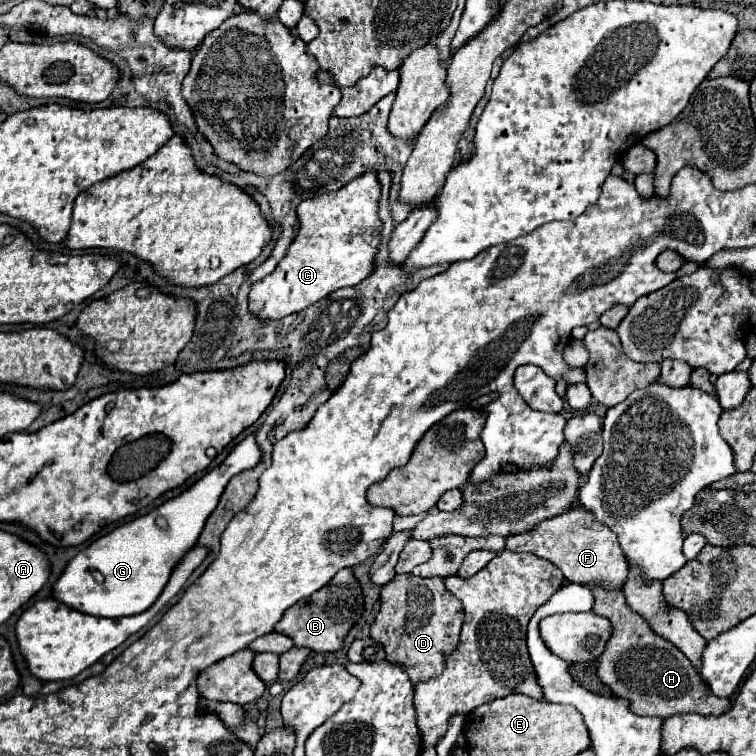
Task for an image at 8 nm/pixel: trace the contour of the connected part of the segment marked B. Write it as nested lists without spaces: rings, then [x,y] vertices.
[[[342,569],[326,587],[314,593],[314,597],[308,597],[306,601],[298,601],[298,605],[292,605],[290,609],[286,609],[286,617],[278,621],[274,631],[288,635],[296,647],[306,647],[316,653],[338,651],[342,647],[344,637],[352,629],[352,625],[360,619],[362,611],[364,611],[362,589],[352,569]]]

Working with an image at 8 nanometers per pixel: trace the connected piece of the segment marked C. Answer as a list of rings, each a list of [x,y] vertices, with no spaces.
[[[366,171],[340,191],[302,201],[298,205],[298,235],[286,249],[274,273],[256,281],[248,295],[248,311],[260,323],[280,321],[298,313],[330,293],[358,285],[372,273],[374,255],[380,243],[382,223],[378,219],[380,183],[376,171]]]

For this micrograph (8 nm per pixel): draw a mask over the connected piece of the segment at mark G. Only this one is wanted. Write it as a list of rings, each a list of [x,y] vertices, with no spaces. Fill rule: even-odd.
[[[248,435],[230,451],[220,467],[200,477],[188,491],[166,501],[158,509],[152,509],[148,515],[116,527],[108,535],[82,549],[52,585],[52,599],[58,599],[66,607],[80,613],[112,619],[146,611],[162,593],[162,587],[168,583],[174,565],[188,549],[196,545],[200,531],[208,515],[216,509],[228,481],[240,471],[256,467],[260,457],[262,453],[254,435]],[[156,517],[164,517],[168,521],[168,531],[156,527]]]

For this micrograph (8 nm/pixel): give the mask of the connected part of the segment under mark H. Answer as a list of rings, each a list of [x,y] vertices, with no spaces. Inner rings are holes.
[[[586,585],[594,595],[592,611],[606,615],[612,623],[612,637],[606,643],[606,651],[598,659],[598,677],[612,689],[616,697],[624,697],[630,703],[630,711],[638,715],[656,715],[660,719],[676,713],[700,713],[722,715],[730,709],[730,699],[714,697],[704,681],[700,681],[688,657],[670,641],[658,637],[642,615],[628,609],[622,589],[594,589]]]

